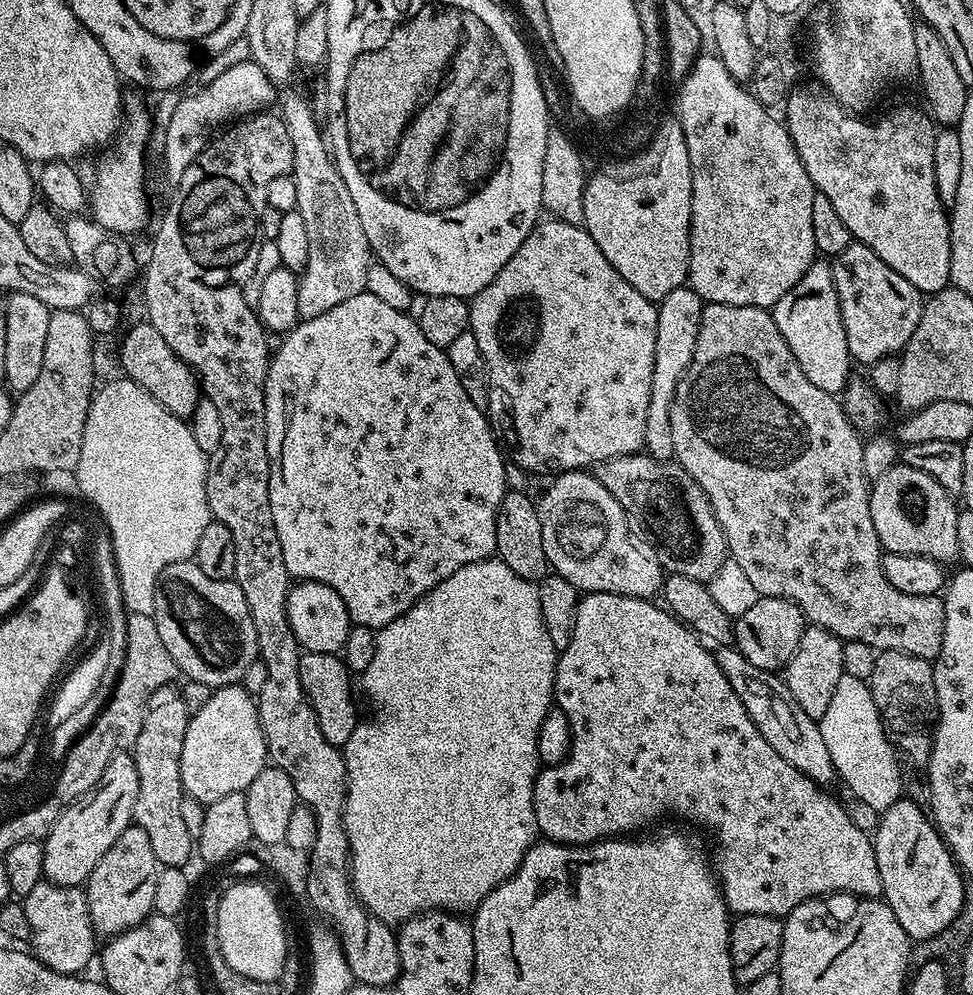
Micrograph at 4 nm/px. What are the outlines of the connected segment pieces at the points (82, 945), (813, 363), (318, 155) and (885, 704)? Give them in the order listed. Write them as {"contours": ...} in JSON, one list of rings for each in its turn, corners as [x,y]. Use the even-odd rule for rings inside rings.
{"contours":[[[[41,882],[36,884],[27,896],[23,897],[22,903],[31,932],[30,946],[33,948],[31,951],[36,959],[41,960],[50,970],[61,972],[67,976],[83,973],[85,971],[83,968],[91,960],[93,963],[98,952],[98,944],[96,948],[98,937],[92,929],[92,919],[88,913],[88,897],[83,887],[67,888],[66,886]]],[[[824,258],[814,261],[803,278],[786,294],[782,294],[770,311],[778,330],[782,330],[782,338],[786,338],[794,358],[798,358],[802,374],[806,374],[806,378],[810,378],[818,390],[843,393],[850,383],[848,371],[854,368],[854,361],[848,352],[832,264]]],[[[288,96],[280,108],[292,139],[290,175],[298,186],[296,211],[302,214],[302,222],[306,222],[306,239],[310,241],[306,266],[298,276],[298,310],[303,319],[309,320],[318,314],[326,314],[326,310],[334,310],[338,302],[346,302],[346,298],[354,298],[365,291],[367,270],[374,257],[362,230],[362,222],[358,222],[354,198],[350,198],[350,190],[346,190],[346,182],[342,182],[342,174],[336,168],[321,127],[314,120],[311,103],[305,97],[303,100],[300,96]]],[[[880,652],[870,687],[884,732],[893,748],[905,761],[908,759],[912,764],[927,765],[938,723],[932,664],[905,652]]]]}

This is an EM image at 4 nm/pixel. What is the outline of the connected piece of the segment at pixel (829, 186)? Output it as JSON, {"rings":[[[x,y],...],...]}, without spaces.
{"rings":[[[797,87],[792,95],[788,97],[786,105],[786,113],[788,112],[786,127],[798,154],[802,158],[802,162],[806,166],[806,174],[810,174],[810,182],[813,188],[817,192],[826,194],[826,198],[830,198],[834,211],[840,215],[843,224],[850,230],[853,241],[858,244],[865,244],[867,248],[874,250],[874,254],[878,254],[878,258],[882,258],[882,262],[886,262],[886,266],[890,266],[890,270],[898,270],[898,274],[902,274],[902,278],[906,278],[906,282],[910,282],[910,286],[914,286],[921,294],[940,292],[942,289],[949,287],[950,226],[948,221],[950,216],[946,211],[946,205],[938,198],[938,186],[934,182],[934,138],[938,128],[931,115],[924,110],[919,112],[916,108],[896,108],[889,116],[884,116],[881,120],[876,120],[871,124],[868,120],[859,120],[856,117],[859,115],[850,114],[849,109],[843,108],[839,100],[825,91],[823,87],[815,87]]]}

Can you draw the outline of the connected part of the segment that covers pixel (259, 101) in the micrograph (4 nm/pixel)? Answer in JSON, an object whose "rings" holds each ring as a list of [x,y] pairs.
{"rings":[[[244,58],[238,66],[222,70],[222,74],[214,78],[214,82],[195,90],[197,92],[193,96],[185,95],[178,104],[178,110],[169,125],[166,149],[160,157],[164,163],[164,176],[172,186],[179,184],[182,174],[186,174],[188,167],[200,157],[217,130],[223,129],[229,122],[239,121],[267,109],[264,107],[272,100],[274,85],[266,78],[262,66]]]}

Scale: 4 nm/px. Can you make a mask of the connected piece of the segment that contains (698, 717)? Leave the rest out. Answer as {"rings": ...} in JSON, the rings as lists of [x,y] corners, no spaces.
{"rings":[[[590,592],[579,597],[569,645],[560,650],[556,657],[554,689],[555,707],[560,708],[566,718],[570,718],[572,751],[560,764],[541,767],[536,773],[536,785],[532,789],[539,835],[553,844],[594,844],[597,840],[616,838],[621,834],[639,833],[636,832],[639,828],[662,819],[667,812],[673,812],[676,816],[688,815],[690,819],[697,820],[702,827],[712,831],[712,836],[716,839],[714,875],[724,894],[724,901],[733,913],[741,916],[766,914],[783,918],[802,902],[824,898],[837,892],[850,892],[857,898],[879,897],[881,890],[876,849],[869,833],[867,836],[848,817],[847,810],[834,797],[824,793],[827,791],[821,785],[814,783],[805,772],[799,772],[794,766],[790,766],[790,762],[786,762],[782,754],[774,751],[774,746],[770,746],[770,742],[762,738],[758,726],[754,726],[746,706],[742,706],[742,698],[734,694],[734,686],[730,686],[726,674],[722,674],[717,666],[709,645],[687,624],[677,619],[667,607],[659,606],[652,600],[609,592]]]}

